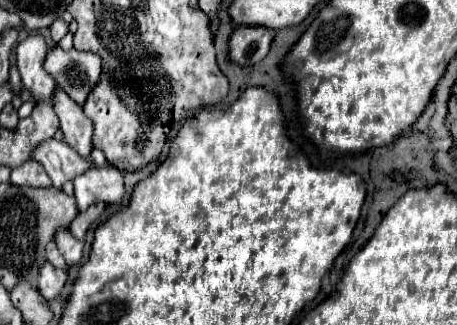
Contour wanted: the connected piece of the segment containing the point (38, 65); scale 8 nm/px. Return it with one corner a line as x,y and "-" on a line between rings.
30,34
16,48
16,60
22,84
30,92
38,92
40,100
50,100
54,92
54,78
44,70
44,60
48,54
48,42
42,34

